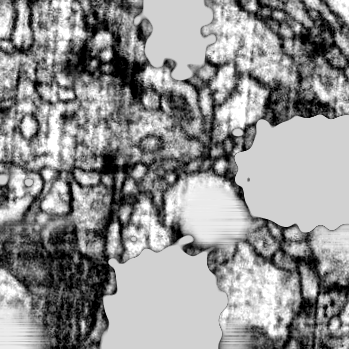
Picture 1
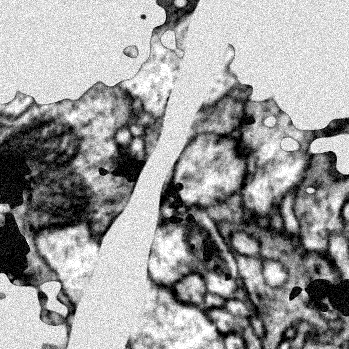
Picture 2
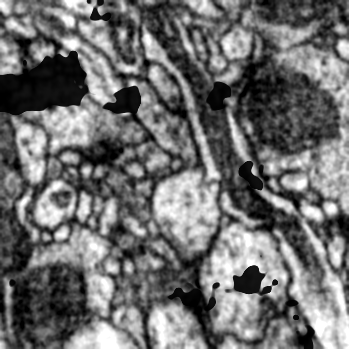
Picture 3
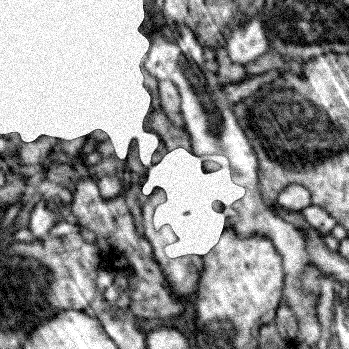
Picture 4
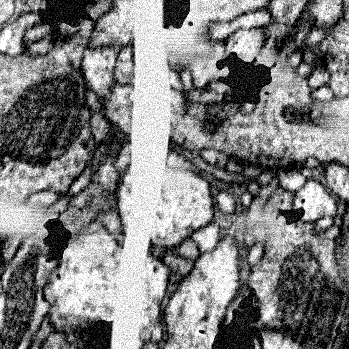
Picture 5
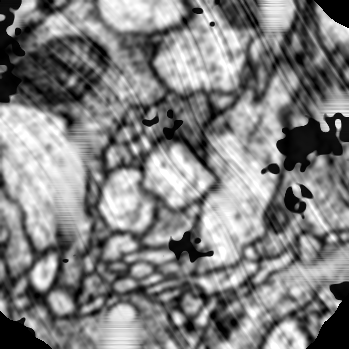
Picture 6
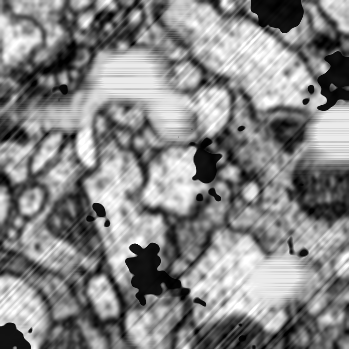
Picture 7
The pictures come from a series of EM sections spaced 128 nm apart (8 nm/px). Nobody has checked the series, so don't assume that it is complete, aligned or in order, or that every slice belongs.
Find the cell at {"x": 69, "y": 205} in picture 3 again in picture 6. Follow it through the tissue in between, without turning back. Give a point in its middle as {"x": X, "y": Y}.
{"x": 309, "y": 245}

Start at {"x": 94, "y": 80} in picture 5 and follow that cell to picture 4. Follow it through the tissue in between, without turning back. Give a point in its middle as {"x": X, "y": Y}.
{"x": 246, "y": 43}

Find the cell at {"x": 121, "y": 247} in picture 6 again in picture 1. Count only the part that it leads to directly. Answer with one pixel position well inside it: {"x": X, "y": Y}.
{"x": 226, "y": 78}

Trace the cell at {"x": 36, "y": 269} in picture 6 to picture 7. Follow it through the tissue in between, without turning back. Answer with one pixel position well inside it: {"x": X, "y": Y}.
{"x": 227, "y": 6}

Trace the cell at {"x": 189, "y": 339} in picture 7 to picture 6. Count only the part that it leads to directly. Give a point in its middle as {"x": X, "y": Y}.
{"x": 264, "y": 51}

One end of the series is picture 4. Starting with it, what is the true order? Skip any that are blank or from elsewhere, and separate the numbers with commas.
4, 3, 5, 1, 2, 7, 6

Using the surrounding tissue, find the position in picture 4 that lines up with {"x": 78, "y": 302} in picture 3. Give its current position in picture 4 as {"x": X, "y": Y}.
{"x": 61, "y": 303}

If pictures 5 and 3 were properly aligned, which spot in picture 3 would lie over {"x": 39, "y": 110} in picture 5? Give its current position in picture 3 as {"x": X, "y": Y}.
{"x": 295, "y": 97}

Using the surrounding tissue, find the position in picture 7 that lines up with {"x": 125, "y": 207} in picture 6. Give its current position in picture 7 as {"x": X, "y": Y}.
{"x": 200, "y": 115}

